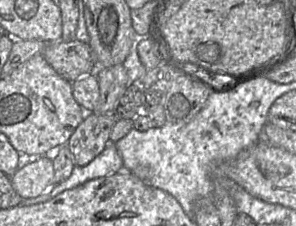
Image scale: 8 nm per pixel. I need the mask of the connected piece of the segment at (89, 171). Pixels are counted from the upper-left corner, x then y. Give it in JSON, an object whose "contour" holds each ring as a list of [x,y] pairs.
{"contour":[[[109,142],[105,149],[89,164],[75,165],[71,175],[65,181],[54,184],[38,197],[22,200],[19,205],[31,206],[44,203],[63,191],[77,187],[89,180],[125,171],[122,157],[115,143]]]}

